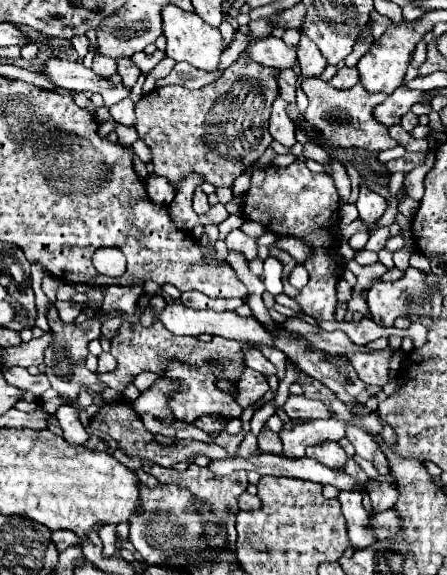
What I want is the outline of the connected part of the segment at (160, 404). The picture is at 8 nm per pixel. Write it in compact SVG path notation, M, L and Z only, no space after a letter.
M157 378L153 386L139 394L139 398L133 402L133 408L137 412L151 412L163 424L175 424L177 420L169 410L169 398L173 398L179 388L181 386L177 386L177 382L165 382L163 378Z

